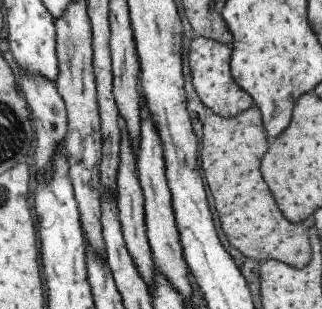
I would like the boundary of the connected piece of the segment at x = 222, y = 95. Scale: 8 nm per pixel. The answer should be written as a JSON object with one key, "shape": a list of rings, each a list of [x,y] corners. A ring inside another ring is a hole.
{"shape":[[[197,36],[191,39],[188,48],[187,63],[195,94],[212,113],[223,118],[236,117],[253,105],[251,97],[233,82],[229,68],[230,52],[227,45]]]}

